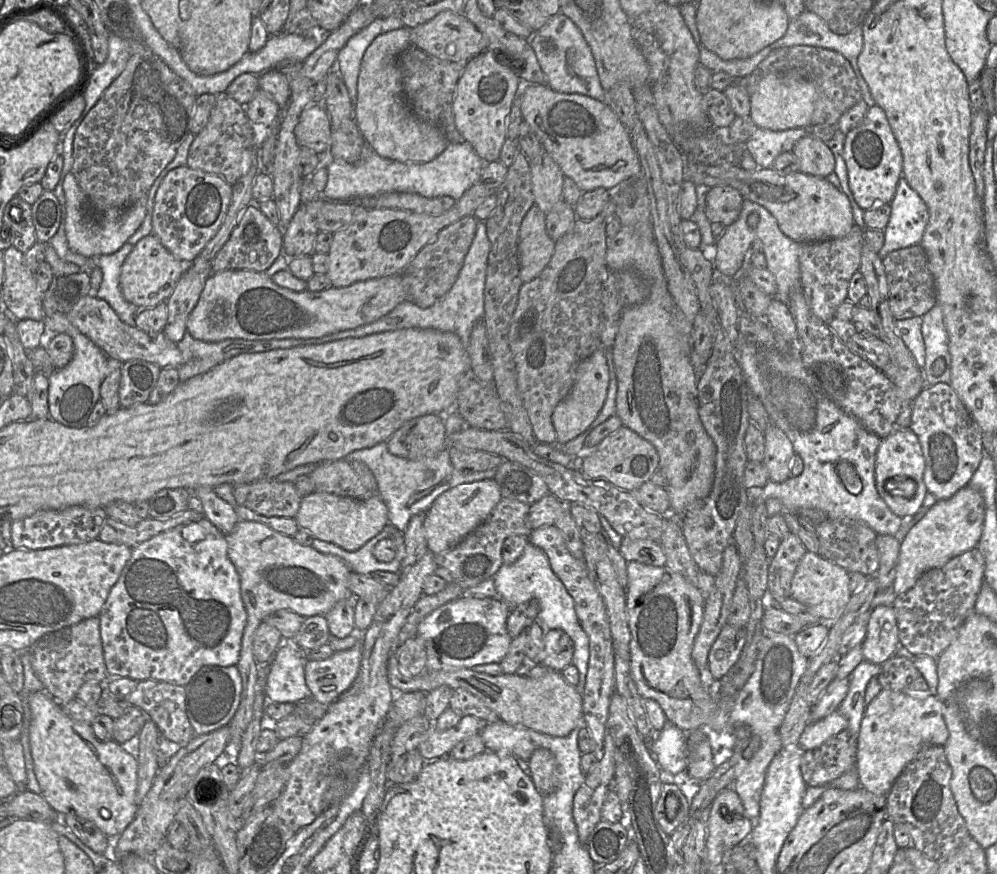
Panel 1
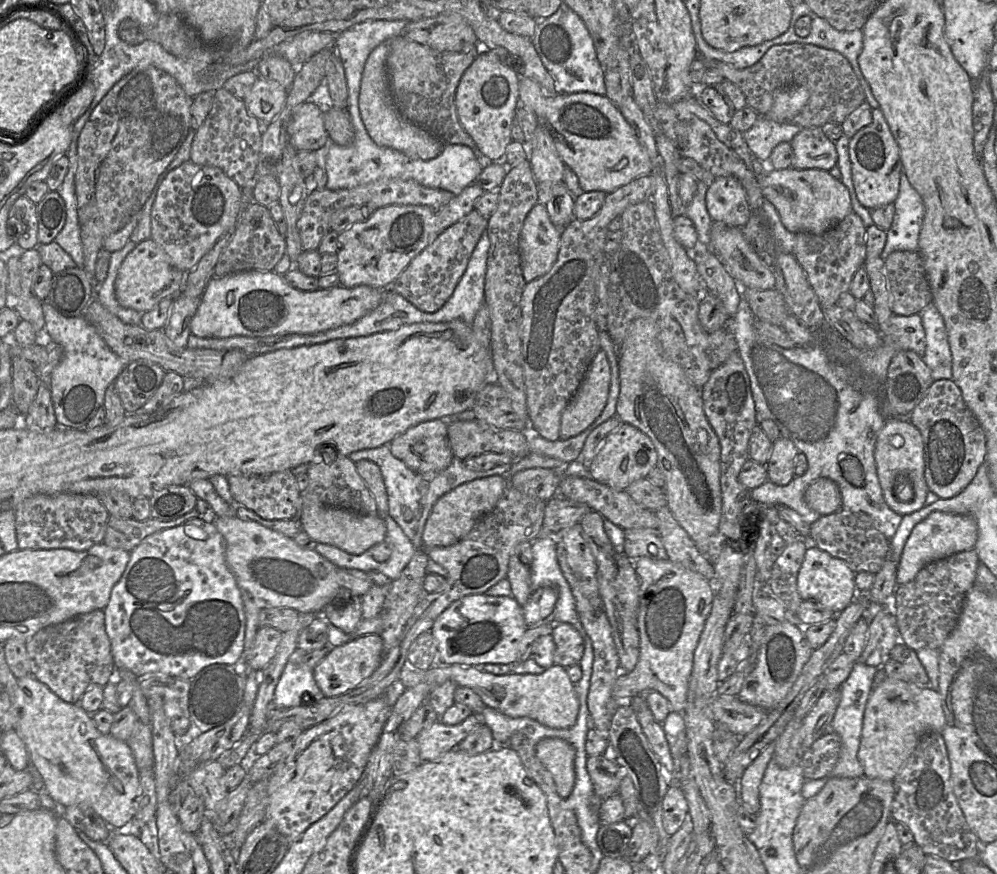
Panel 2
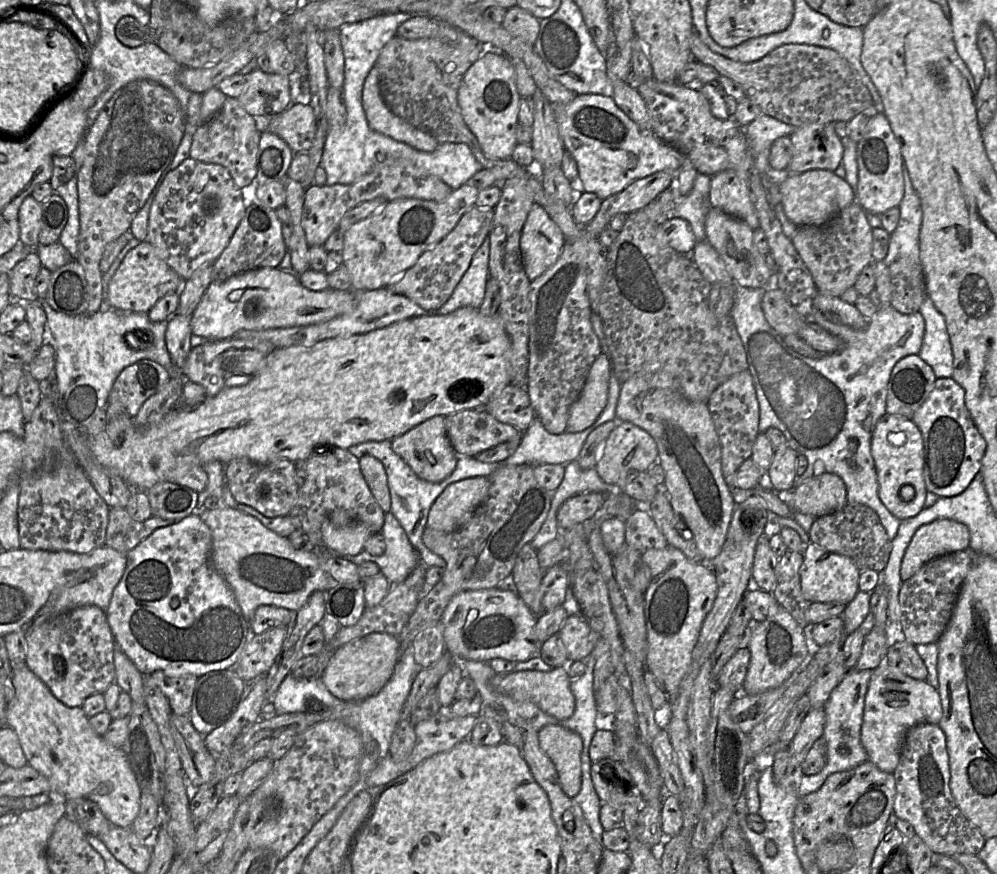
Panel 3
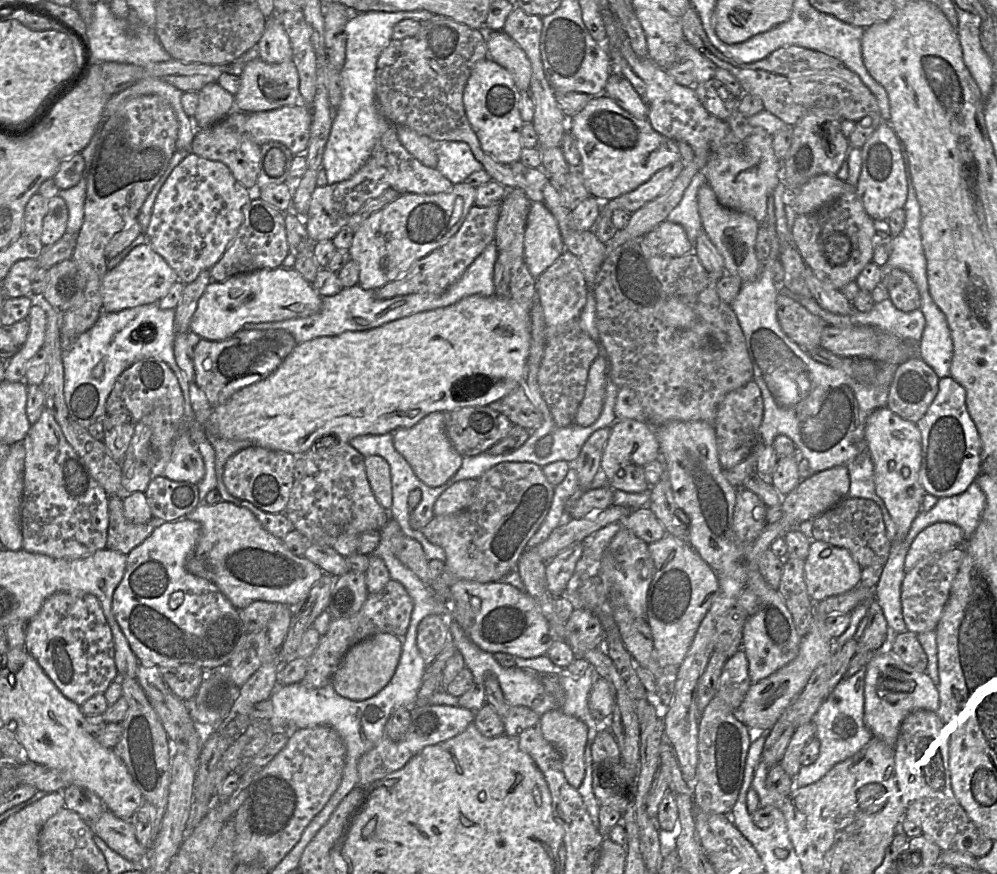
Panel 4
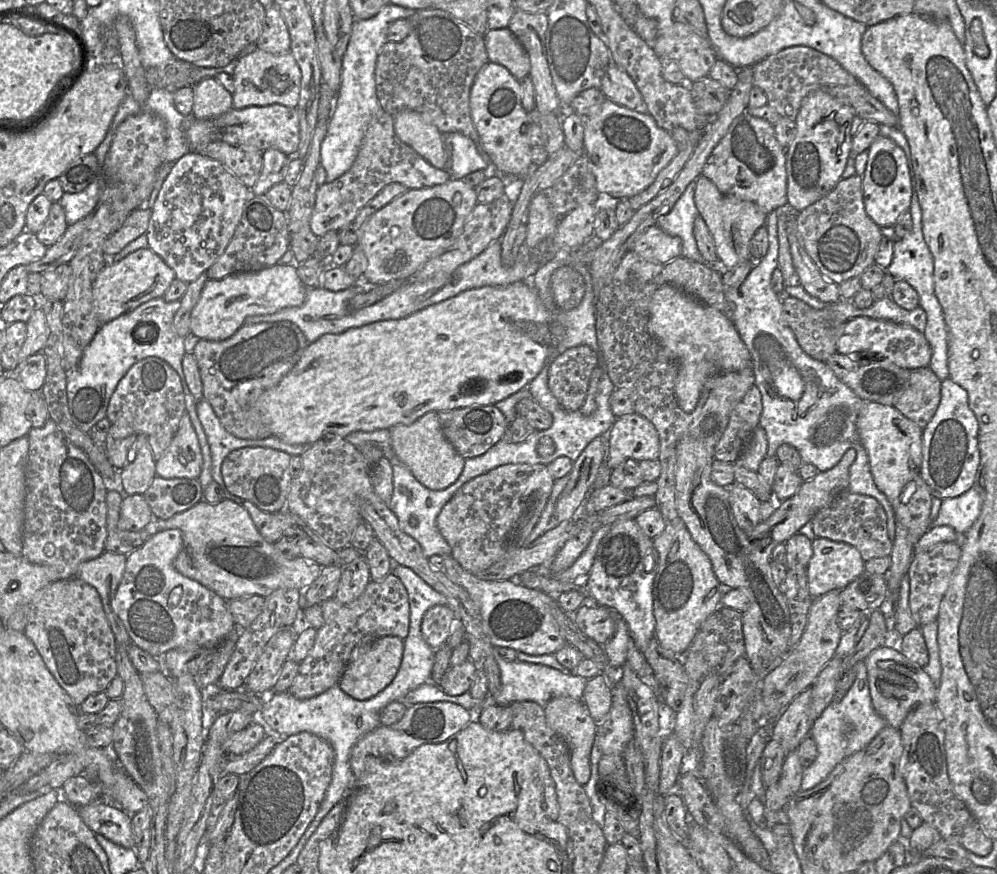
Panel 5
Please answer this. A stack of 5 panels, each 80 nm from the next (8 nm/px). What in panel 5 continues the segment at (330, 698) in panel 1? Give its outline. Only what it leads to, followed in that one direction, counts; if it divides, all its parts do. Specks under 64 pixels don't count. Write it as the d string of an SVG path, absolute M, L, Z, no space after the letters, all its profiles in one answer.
M383 636L357 646L351 652L338 686L356 700L368 700L376 696L395 678L401 665L403 650L404 642L396 636Z

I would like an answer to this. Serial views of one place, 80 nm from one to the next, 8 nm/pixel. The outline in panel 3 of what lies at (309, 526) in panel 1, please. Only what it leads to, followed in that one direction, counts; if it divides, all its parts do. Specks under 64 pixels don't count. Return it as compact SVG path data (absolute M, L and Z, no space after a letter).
M324 521L321 533L323 547L344 557L356 556L362 552L365 541L372 535L365 524L357 521L343 526Z

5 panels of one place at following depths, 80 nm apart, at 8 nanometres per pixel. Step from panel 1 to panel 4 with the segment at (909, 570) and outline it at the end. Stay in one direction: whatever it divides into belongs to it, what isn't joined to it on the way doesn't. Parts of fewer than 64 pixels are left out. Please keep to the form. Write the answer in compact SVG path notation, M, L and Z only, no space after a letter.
M937 522L922 530L912 542L905 557L905 572L911 570L923 558L965 543L963 530L952 523Z

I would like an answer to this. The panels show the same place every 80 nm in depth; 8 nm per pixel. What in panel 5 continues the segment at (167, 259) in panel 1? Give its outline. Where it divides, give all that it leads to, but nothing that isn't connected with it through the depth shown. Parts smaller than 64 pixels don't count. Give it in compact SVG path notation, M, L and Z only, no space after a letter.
M138 249L117 263L109 264L93 284L93 304L97 321L105 324L141 304L161 298L176 279L175 272L151 249Z

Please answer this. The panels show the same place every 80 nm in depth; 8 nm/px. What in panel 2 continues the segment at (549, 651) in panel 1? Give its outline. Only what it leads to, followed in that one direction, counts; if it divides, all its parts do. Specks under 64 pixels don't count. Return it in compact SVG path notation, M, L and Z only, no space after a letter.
M564 622L555 623L551 636L555 643L555 665L568 668L580 662L584 652L584 641L574 626Z

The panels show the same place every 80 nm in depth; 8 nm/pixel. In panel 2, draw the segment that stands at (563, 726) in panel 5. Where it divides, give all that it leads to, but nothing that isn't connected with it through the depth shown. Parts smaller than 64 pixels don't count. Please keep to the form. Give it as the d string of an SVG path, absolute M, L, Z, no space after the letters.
M544 738L535 746L538 759L552 774L557 793L566 799L575 784L575 749L560 738Z

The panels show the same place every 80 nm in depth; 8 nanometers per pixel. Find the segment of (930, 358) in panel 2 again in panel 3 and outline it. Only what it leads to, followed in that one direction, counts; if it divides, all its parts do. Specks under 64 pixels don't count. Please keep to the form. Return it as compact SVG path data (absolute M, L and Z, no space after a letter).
M926 297L919 310L925 321L920 358L934 371L937 379L953 375L953 351L944 316Z

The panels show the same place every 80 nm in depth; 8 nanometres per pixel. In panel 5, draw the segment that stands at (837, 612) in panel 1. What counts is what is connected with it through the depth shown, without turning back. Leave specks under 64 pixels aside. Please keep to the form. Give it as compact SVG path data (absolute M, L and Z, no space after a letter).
M827 538L812 540L813 555L807 565L808 590L812 598L817 598L831 590L842 590L864 572L865 561L852 545Z

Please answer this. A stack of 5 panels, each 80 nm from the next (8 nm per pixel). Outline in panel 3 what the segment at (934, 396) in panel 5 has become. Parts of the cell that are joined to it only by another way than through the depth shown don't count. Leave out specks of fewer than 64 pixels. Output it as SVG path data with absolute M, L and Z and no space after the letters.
M919 355L899 360L888 381L886 413L911 419L929 397L936 379L933 369Z

